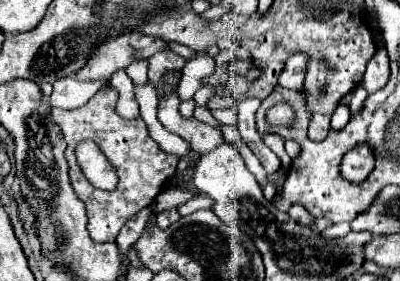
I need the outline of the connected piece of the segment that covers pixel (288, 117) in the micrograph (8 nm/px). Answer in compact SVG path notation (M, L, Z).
M280 103L276 107L272 107L272 111L268 111L268 121L272 125L280 125L280 123L292 124L294 121L294 112L292 107L286 103Z

